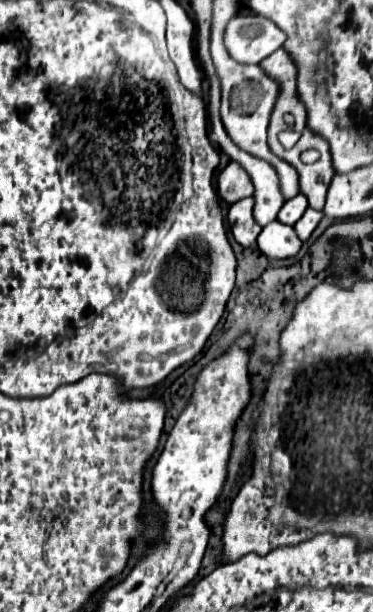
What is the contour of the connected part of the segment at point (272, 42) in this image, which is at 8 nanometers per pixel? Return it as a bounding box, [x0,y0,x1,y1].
[225,16,287,64]

